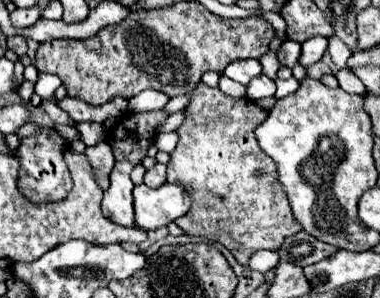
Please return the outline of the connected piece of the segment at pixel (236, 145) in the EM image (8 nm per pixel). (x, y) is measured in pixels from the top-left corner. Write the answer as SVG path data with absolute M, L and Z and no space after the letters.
M199 83L187 95L191 97L191 101L183 109L185 121L177 129L179 143L167 163L167 181L183 185L191 193L193 205L191 211L185 217L177 219L175 223L183 229L185 235L207 237L211 241L225 245L233 253L237 263L247 265L255 251L259 249L277 251L287 237L301 231L299 223L291 213L291 205L285 193L281 191L281 187L275 187L277 183L275 163L259 149L257 139L253 135L255 127L265 121L267 111L263 111L249 99L247 101L233 99L225 95L219 87L209 87L205 83Z

